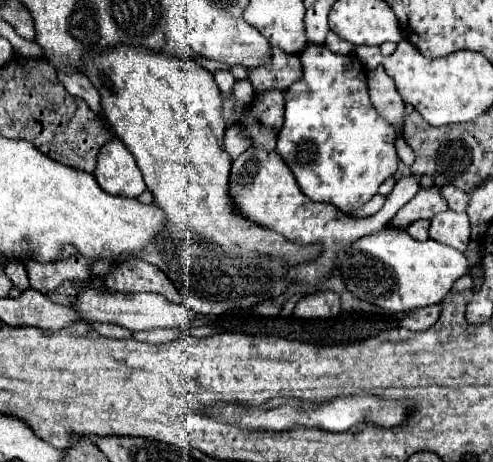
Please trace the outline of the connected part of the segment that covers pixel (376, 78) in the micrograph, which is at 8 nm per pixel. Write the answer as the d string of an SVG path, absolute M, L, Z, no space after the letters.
M382 64L376 70L368 72L368 90L370 90L370 100L376 108L376 112L384 120L390 122L396 136L402 136L402 132L404 132L404 126L402 126L404 102L394 88L394 80L386 74Z

